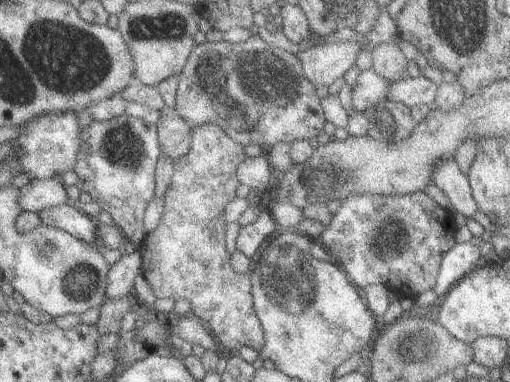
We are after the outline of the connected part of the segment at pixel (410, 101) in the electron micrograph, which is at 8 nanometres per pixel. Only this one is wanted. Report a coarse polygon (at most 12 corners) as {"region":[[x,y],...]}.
{"region":[[406,76],[383,95],[412,107],[429,105],[437,86],[428,78]]}

